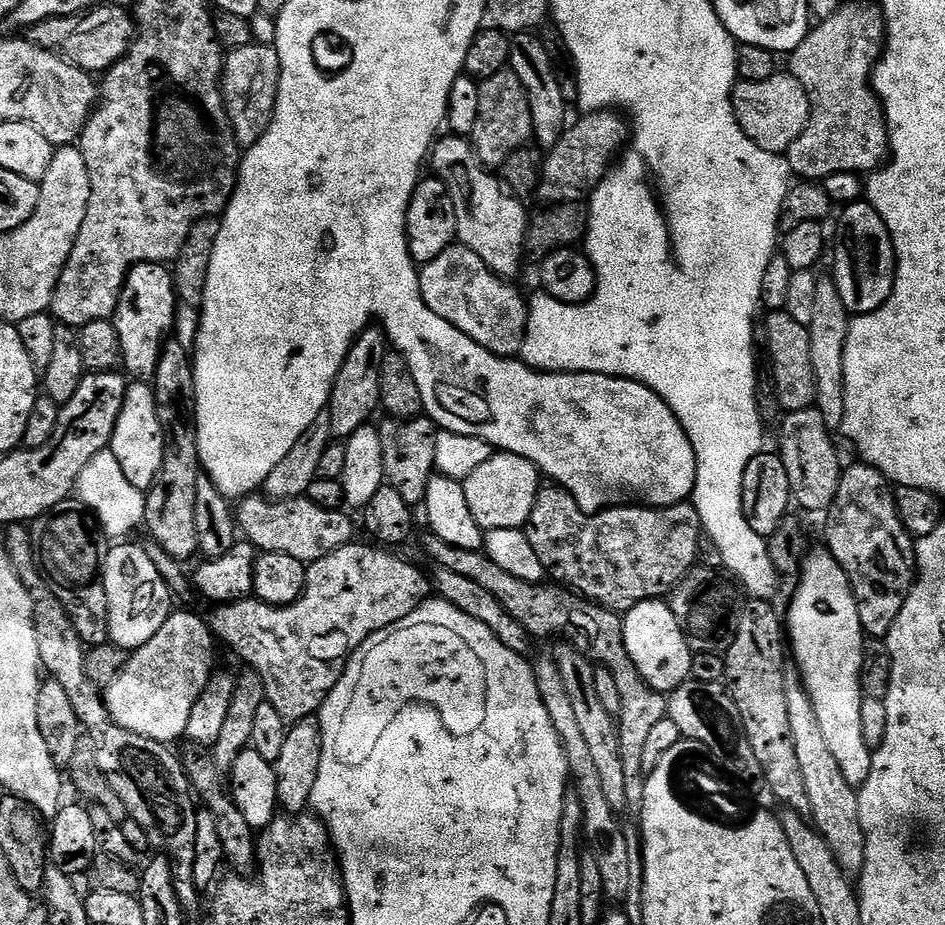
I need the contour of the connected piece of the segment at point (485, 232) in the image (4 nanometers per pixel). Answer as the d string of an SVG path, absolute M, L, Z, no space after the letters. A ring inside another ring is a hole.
M444 134L432 145L430 153L430 168L434 171L435 179L441 180L454 202L456 215L456 235L459 243L465 248L474 250L486 262L486 266L495 276L513 278L520 272L520 260L524 256L524 242L528 235L530 212L523 208L517 197L506 191L505 185L489 169L485 168L476 157L476 150L463 136Z

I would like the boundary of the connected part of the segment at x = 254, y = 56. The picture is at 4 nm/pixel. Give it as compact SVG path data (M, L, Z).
M253 42L250 46L231 49L224 57L224 75L220 77L220 92L241 149L253 148L262 138L276 109L276 95L280 81L280 63L271 43Z

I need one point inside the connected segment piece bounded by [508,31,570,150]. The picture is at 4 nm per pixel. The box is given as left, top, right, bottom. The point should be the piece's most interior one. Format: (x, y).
(528, 57)

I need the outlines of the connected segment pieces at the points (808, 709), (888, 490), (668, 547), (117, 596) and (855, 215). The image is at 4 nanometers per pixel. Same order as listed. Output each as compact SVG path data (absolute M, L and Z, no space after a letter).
M795 667L784 670L786 682L786 711L790 717L790 738L794 738L794 755L802 769L806 781L806 795L810 797L810 820L820 837L830 846L838 866L849 874L858 874L864 865L866 838L862 834L862 822L858 818L858 792L846 782L834 754L822 734L818 714L814 714L814 702L810 702L808 692Z
M855 462L843 469L840 473L840 481L838 482L838 494L834 494L834 502L828 507L826 513L826 519L828 519L828 525L824 528L824 536L826 541L826 547L831 552L832 557L838 562L838 566L842 566L842 570L846 574L846 578L850 582L852 587L852 593L854 598L858 602L858 618L862 622L864 627L865 637L868 638L884 638L887 637L888 631L894 626L894 618L898 618L898 614L902 614L902 606L906 606L906 598L912 592L912 586L916 582L916 546L913 536L911 536L904 528L902 521L899 518L898 506L895 502L896 493L893 485L879 472L874 466L865 464L863 462Z
M559 486L541 487L526 531L530 546L534 546L534 554L538 554L545 573L553 581L586 600L593 600L603 608L621 614L647 600L667 597L678 581L691 572L697 563L698 542L702 535L698 510L691 502L669 508L617 506L591 513L580 509L575 498Z
M120 542L112 546L116 548L107 549L102 575L110 606L111 643L125 650L135 650L162 630L174 611L174 593L166 586L162 574L158 574L158 566L150 562L147 547L128 543L132 542Z
M867 202L847 205L841 212L844 213L836 224L836 253L832 256L838 294L842 294L842 306L852 316L870 314L883 306L894 290L896 251L892 236L886 230L886 222Z

